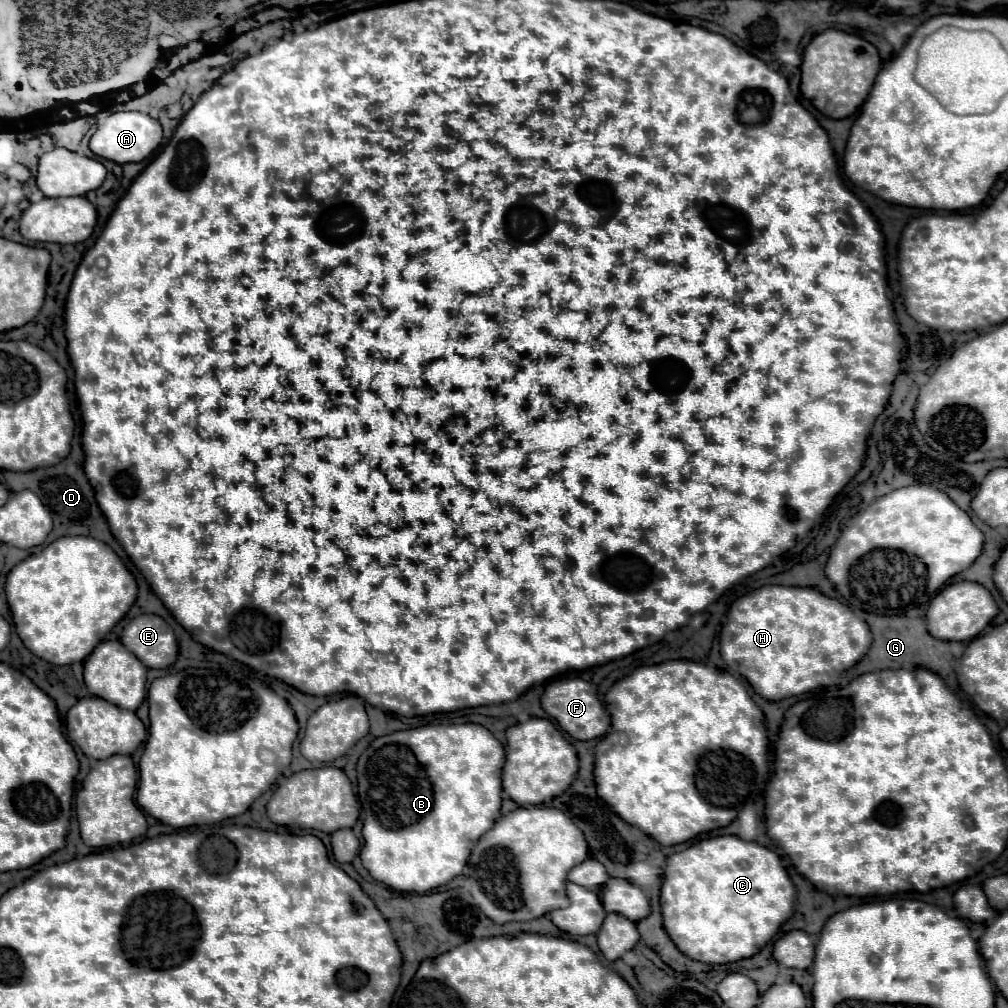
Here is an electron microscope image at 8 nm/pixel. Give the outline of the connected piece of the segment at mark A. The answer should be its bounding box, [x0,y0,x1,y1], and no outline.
[90,112,162,164]

